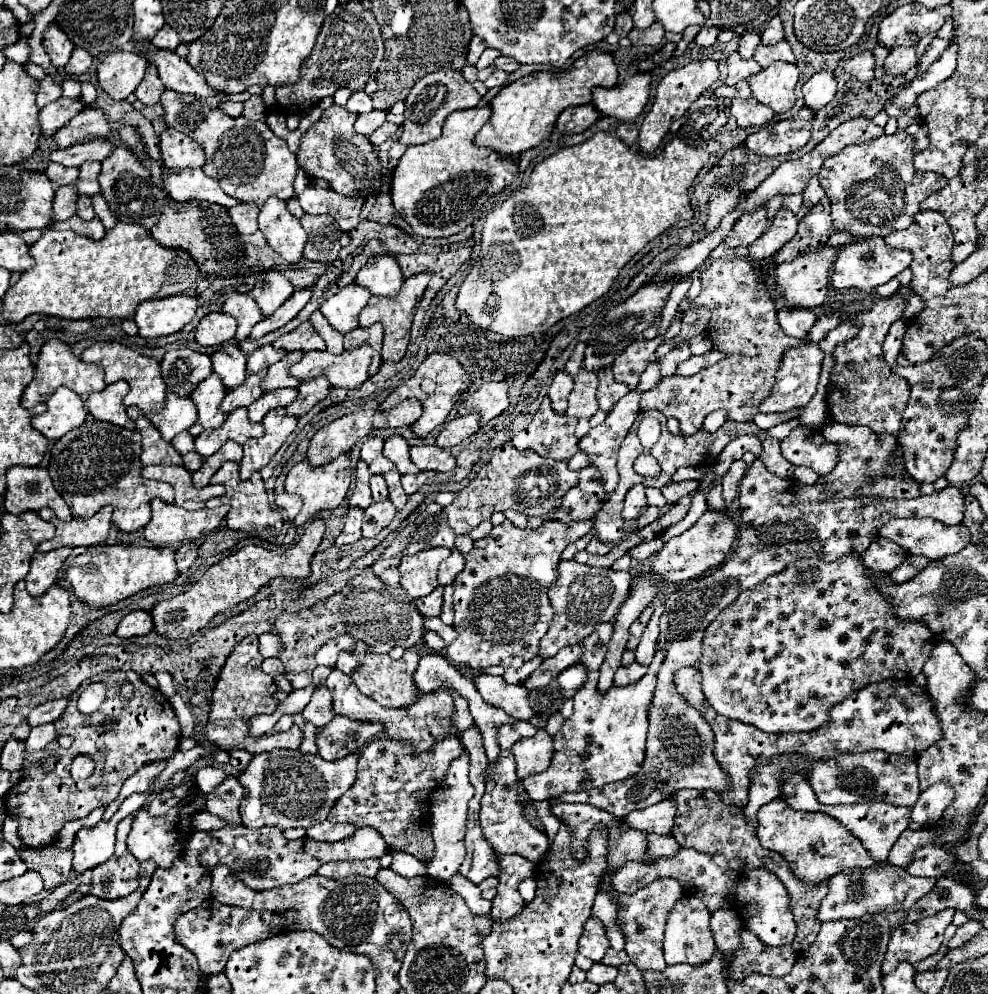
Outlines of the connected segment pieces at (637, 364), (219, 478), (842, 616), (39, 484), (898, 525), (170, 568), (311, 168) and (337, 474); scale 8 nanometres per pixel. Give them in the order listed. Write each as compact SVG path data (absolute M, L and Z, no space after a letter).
M672 322L670 330L666 336L656 336L654 340L642 340L642 342L632 342L620 356L616 356L614 364L612 364L612 372L614 372L614 380L626 384L630 390L636 390L640 374L644 372L644 368L648 366L648 358L656 352L656 348L668 340L668 338L676 338L680 334L680 322Z
M226 462L214 476L214 484L226 486L226 496L230 498L230 512L226 516L226 524L230 530L264 530L264 528L282 528L282 516L280 510L272 508L268 502L268 494L264 490L264 480L260 478L260 472L252 474L250 480L240 480L238 476L238 464Z
M844 556L836 562L822 562L820 558L804 558L796 560L792 566L788 566L784 572L770 576L764 584L758 584L752 590L742 592L720 616L706 628L704 634L704 648L702 648L702 660L700 660L700 672L702 672L702 690L712 704L712 708L732 720L740 720L744 724L752 724L764 732L782 734L782 732L798 732L798 730L816 730L822 724L828 722L828 712L834 704L842 702L846 696L850 696L854 690L860 690L872 682L886 680L886 678L914 678L922 672L924 662L928 660L936 638L932 638L932 632L918 622L900 622L892 616L892 608L888 602L880 596L880 592L874 588L874 582L866 576L866 566L858 556Z
M14 466L6 472L8 490L4 496L4 506L10 514L38 512L42 508L52 508L56 516L64 522L72 518L70 508L56 492L46 468L26 468Z
M896 518L880 528L880 536L894 540L910 554L924 554L930 560L960 552L970 542L964 524L946 526L932 518Z
M94 546L84 554L76 556L66 570L66 580L70 582L76 598L90 608L106 608L114 606L120 600L126 600L140 590L174 582L178 576L178 568L174 562L172 548L140 548L140 546Z
M334 104L324 110L320 120L314 122L300 138L298 148L298 164L308 178L324 178L332 184L332 190L340 194L358 192L360 196L368 196L368 192L376 192L380 182L380 160L372 150L372 144L366 136L354 132L354 122L358 114L348 112L344 106Z
M342 454L336 460L332 460L330 464L322 466L322 468L312 468L306 460L298 462L286 476L284 482L284 490L288 494L298 494L304 502L300 514L296 516L294 524L296 526L304 526L308 520L312 520L320 510L328 510L328 508L338 508L342 504L342 500L346 498L348 486L352 480L352 468L350 468L350 456Z

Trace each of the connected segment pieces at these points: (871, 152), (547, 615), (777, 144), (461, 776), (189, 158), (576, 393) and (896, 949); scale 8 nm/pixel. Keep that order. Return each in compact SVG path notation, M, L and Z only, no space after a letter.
M898 130L892 136L884 134L866 144L846 146L832 158L824 160L818 180L832 202L830 216L834 230L846 230L856 238L884 238L890 232L904 230L912 224L914 216L920 212L920 202L942 190L946 184L944 176L914 168L914 148L914 136Z
M506 520L502 526L494 526L488 538L476 540L474 548L464 556L466 568L454 582L454 630L458 632L458 638L446 648L446 658L456 664L466 664L474 670L484 670L488 666L520 668L524 662L538 656L540 638L548 632L548 626L554 616L554 610L548 600L548 586L556 582L560 556L568 544L588 534L592 526L592 520L576 524L548 520L542 522L538 530L520 530L510 520Z
M802 108L792 118L770 124L758 130L756 134L750 134L744 144L754 154L768 156L768 158L796 152L810 140L812 120L814 120L814 114L808 108Z
M464 748L462 756L452 760L446 776L444 776L444 784L442 784L442 790L444 790L444 800L440 800L440 804L434 804L432 806L432 838L434 838L434 844L436 844L436 850L434 850L434 858L432 862L428 864L428 874L436 880L448 880L452 878L454 874L458 874L458 868L460 864L464 862L464 856L466 856L466 848L464 848L464 834L466 834L466 810L468 810L468 802L470 798L474 796L474 788L468 780L468 752Z
M172 128L160 134L160 154L162 154L162 164L170 170L204 168L206 164L206 156L200 144L196 144L196 140Z
M580 368L580 372L574 376L574 390L568 398L566 414L578 418L576 438L582 438L588 434L588 430L590 430L588 420L598 410L596 384L598 384L598 376L594 372L584 370L584 368Z
M946 908L944 912L938 912L930 918L896 928L882 964L882 976L892 972L900 962L916 964L938 952L944 940L944 930L948 924L952 924L952 918L954 910Z

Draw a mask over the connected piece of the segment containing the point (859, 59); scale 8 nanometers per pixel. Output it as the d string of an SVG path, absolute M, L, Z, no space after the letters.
M862 52L844 64L844 72L858 78L860 82L874 80L874 56L872 52Z

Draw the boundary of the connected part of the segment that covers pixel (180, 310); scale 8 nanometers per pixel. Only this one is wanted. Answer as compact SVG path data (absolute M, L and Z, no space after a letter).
M178 294L162 300L148 300L136 308L134 322L142 338L160 338L180 332L196 314L198 300Z

